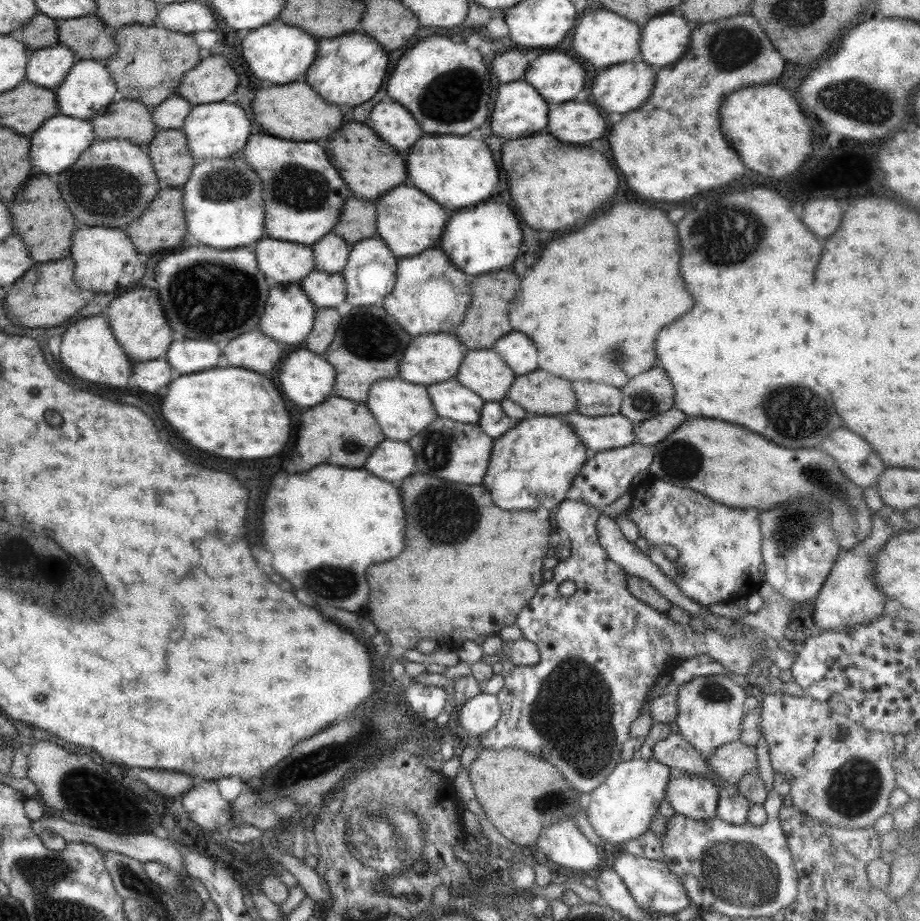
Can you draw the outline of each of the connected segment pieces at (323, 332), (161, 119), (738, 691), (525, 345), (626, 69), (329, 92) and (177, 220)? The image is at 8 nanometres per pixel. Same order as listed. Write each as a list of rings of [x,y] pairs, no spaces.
[[[336,308],[316,309],[311,330],[305,340],[301,342],[301,348],[316,355],[323,355],[324,350],[335,336],[340,318]]]
[[[171,95],[161,104],[150,108],[151,122],[156,130],[181,130],[183,119],[189,114],[191,106],[179,95]]]
[[[721,674],[695,676],[675,693],[677,718],[674,721],[678,734],[693,746],[704,761],[717,746],[739,740],[741,719],[746,712],[746,696],[743,689],[730,678]]]
[[[509,332],[498,338],[492,349],[505,362],[505,367],[513,371],[515,377],[537,370],[535,348],[531,340],[521,332]]]
[[[640,56],[629,62],[613,64],[593,76],[589,90],[591,98],[605,112],[631,112],[652,91],[655,70],[649,68]]]
[[[358,29],[335,38],[317,40],[317,52],[302,80],[329,104],[357,106],[367,102],[381,86],[387,68],[387,53],[377,41]]]
[[[162,186],[148,202],[147,208],[144,208],[137,218],[129,221],[124,232],[137,253],[144,256],[147,253],[145,250],[155,250],[155,253],[167,254],[165,250],[179,246],[181,240],[189,240],[185,221],[182,218],[181,197],[182,192],[179,187]]]

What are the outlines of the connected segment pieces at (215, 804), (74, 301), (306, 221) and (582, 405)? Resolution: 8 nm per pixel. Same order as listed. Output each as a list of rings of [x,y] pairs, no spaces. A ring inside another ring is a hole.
[[[205,780],[187,790],[182,796],[184,818],[191,826],[197,826],[205,831],[216,831],[219,826],[230,823],[229,803],[219,795],[215,781]]]
[[[69,257],[46,263],[31,264],[27,271],[13,283],[11,290],[7,290],[3,298],[3,312],[13,324],[23,324],[25,328],[39,328],[39,326],[56,326],[79,311],[87,301],[79,298],[79,288],[72,281],[73,261]]]
[[[251,132],[239,155],[259,179],[266,238],[311,246],[333,230],[345,197],[352,194],[329,166],[321,146]]]
[[[570,380],[570,387],[575,394],[574,410],[586,417],[602,417],[619,412],[621,391],[605,383]]]

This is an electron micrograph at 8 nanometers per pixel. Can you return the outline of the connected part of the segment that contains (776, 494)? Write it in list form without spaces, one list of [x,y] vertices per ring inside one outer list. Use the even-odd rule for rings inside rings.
[[[687,417],[681,421],[667,436],[652,446],[652,457],[648,466],[648,476],[661,481],[669,481],[679,488],[690,488],[704,494],[709,500],[723,504],[731,509],[775,508],[783,506],[787,500],[811,500],[819,504],[819,508],[830,512],[830,525],[836,536],[839,548],[843,551],[851,550],[862,544],[869,536],[873,513],[863,501],[862,488],[855,486],[834,465],[835,459],[827,456],[819,448],[788,449],[771,444],[765,438],[721,420],[709,418]]]

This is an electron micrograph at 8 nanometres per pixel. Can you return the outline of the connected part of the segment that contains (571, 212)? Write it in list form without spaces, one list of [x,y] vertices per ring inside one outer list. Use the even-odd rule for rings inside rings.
[[[547,132],[506,140],[501,145],[501,170],[505,172],[509,194],[521,220],[533,230],[553,232],[575,226],[617,190],[617,172],[591,148],[555,142]]]

